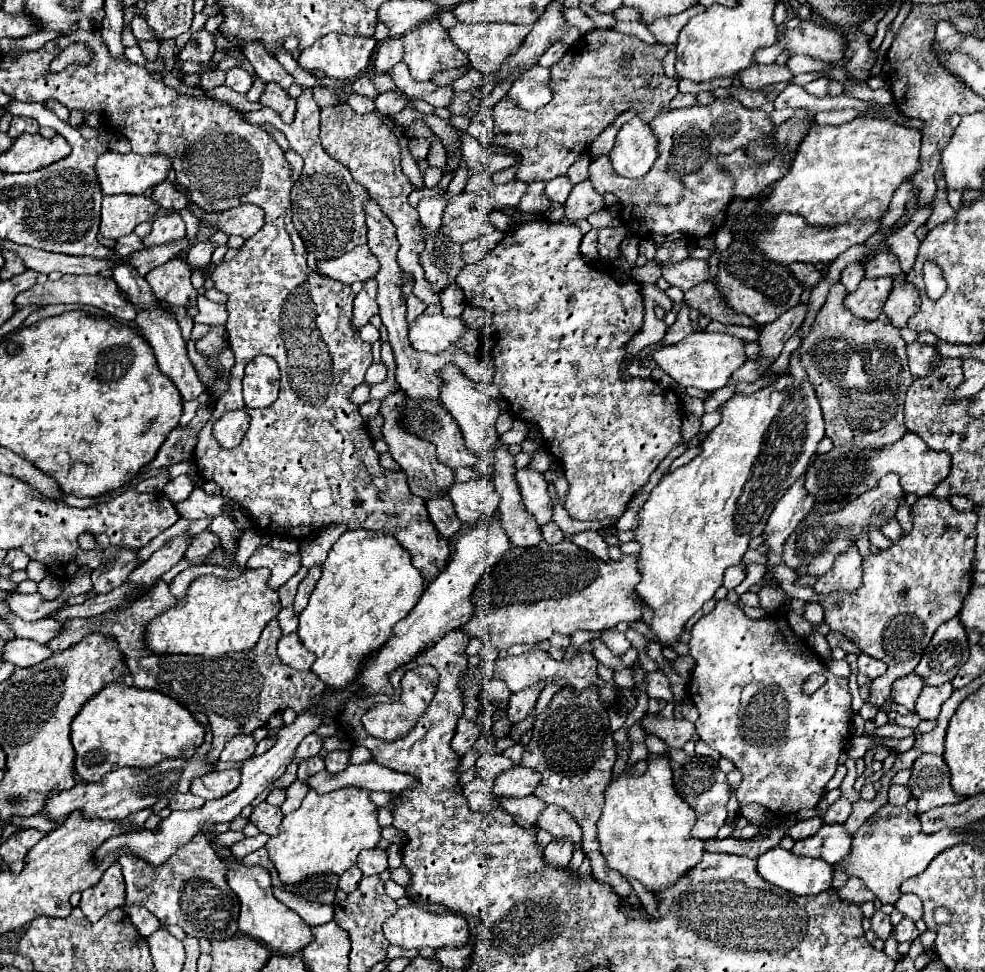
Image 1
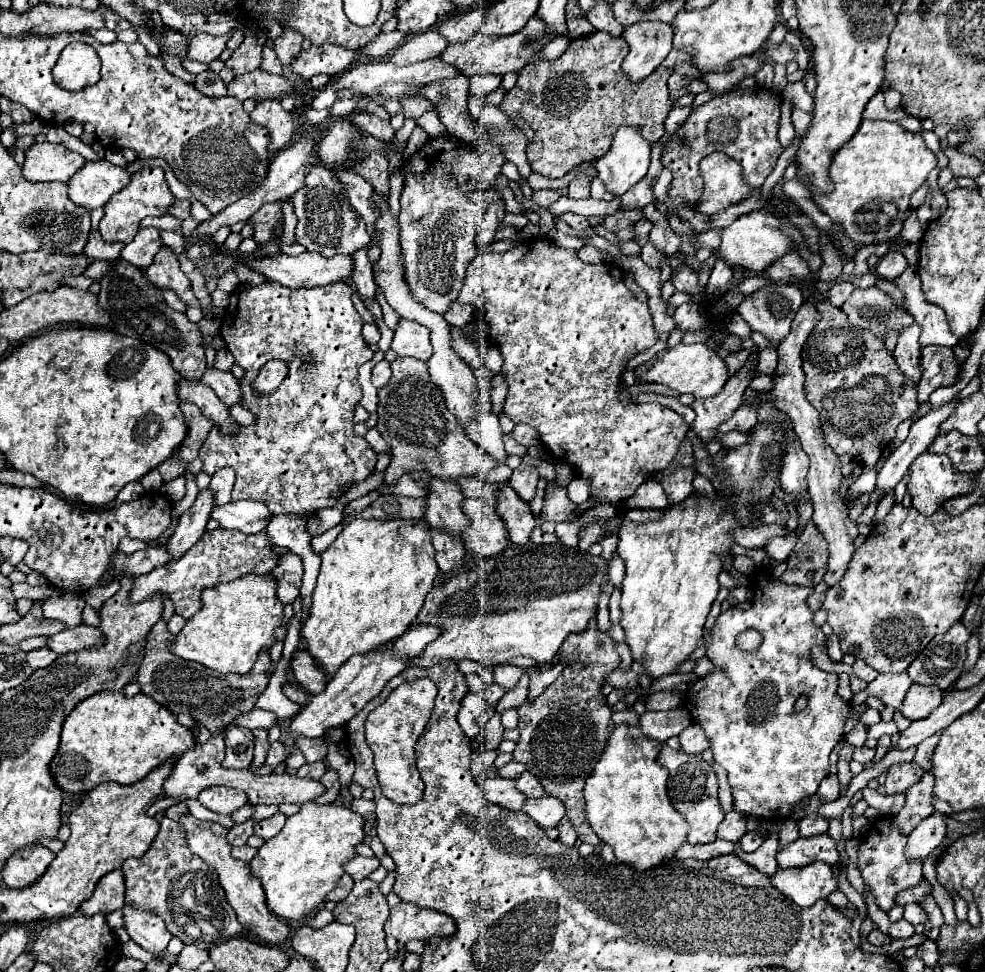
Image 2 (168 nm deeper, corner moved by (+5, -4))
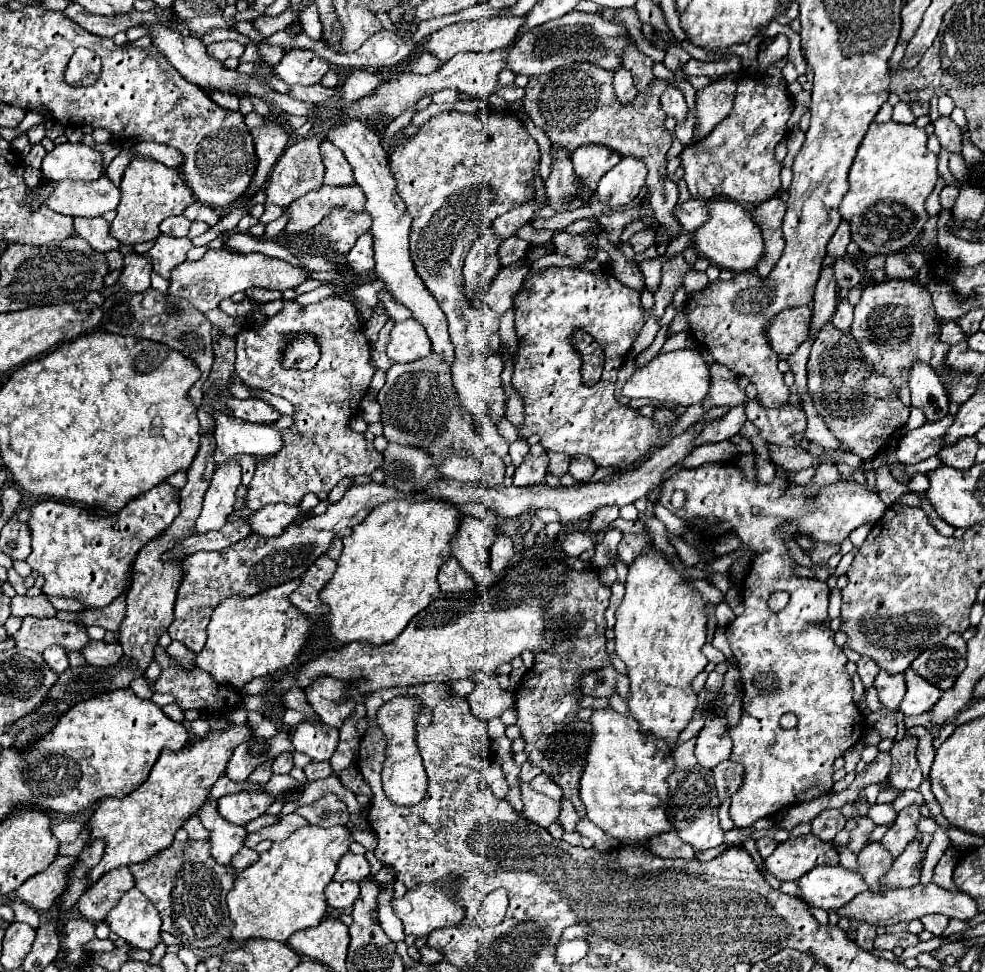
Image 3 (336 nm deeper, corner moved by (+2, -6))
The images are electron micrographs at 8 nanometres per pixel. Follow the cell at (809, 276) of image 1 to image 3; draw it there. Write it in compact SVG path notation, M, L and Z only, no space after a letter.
M774 196L768 202L760 204L752 214L754 222L762 228L762 236L764 236L764 244L766 244L766 252L756 266L756 270L762 278L772 272L772 268L776 266L776 262L780 260L780 256L784 252L784 236L782 236L784 212L786 212L786 204L778 196Z

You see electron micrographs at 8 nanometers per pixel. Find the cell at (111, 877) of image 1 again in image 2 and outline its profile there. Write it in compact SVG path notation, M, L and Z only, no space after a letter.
M111 870L109 874L105 874L97 886L95 892L89 900L85 900L79 910L85 916L93 916L93 914L109 914L113 910L123 908L125 904L125 880L123 880L123 872L121 870Z

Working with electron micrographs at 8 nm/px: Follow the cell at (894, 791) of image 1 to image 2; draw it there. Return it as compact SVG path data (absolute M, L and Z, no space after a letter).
M915 762L907 764L895 764L887 770L887 780L885 780L885 794L895 794L895 792L905 792L911 784L919 782L923 776L923 768L917 766Z

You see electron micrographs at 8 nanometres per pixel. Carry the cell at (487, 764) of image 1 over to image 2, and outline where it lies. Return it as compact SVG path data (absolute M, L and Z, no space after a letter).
M509 762L507 766L499 768L499 774L501 774L501 776L505 776L505 778L513 778L513 780L519 778L523 772L525 772L525 766L519 764L519 762Z

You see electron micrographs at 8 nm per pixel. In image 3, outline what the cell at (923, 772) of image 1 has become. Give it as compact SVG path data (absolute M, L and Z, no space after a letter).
M912 804L904 810L898 812L898 818L894 822L892 828L888 828L888 832L884 834L882 842L884 846L892 852L892 856L902 854L902 850L916 838L918 830L918 822L920 822L920 806Z

